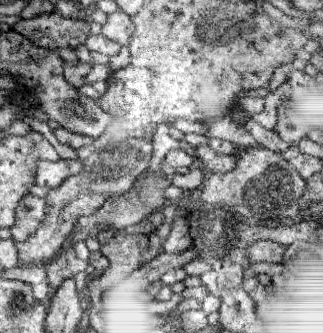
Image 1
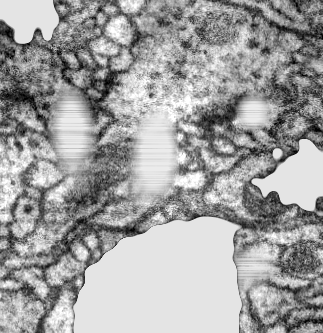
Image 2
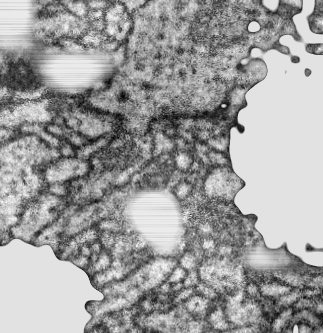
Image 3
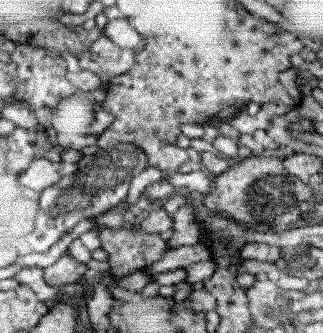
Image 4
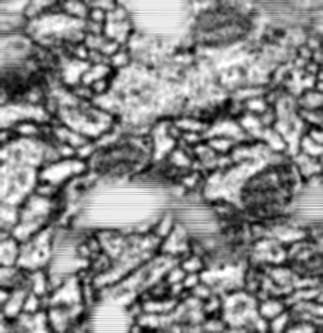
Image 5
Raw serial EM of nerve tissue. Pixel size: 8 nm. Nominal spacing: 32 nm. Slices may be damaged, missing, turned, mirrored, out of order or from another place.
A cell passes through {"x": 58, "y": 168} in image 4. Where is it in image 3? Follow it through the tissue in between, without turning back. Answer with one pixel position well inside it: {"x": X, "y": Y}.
{"x": 64, "y": 170}

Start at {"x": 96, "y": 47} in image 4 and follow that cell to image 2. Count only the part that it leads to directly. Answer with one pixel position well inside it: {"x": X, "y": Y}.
{"x": 102, "y": 46}

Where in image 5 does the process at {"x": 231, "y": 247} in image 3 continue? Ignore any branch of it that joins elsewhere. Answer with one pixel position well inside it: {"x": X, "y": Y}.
{"x": 219, "y": 236}

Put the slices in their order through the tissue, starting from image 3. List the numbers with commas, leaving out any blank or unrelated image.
3, 5, 1, 2, 4

